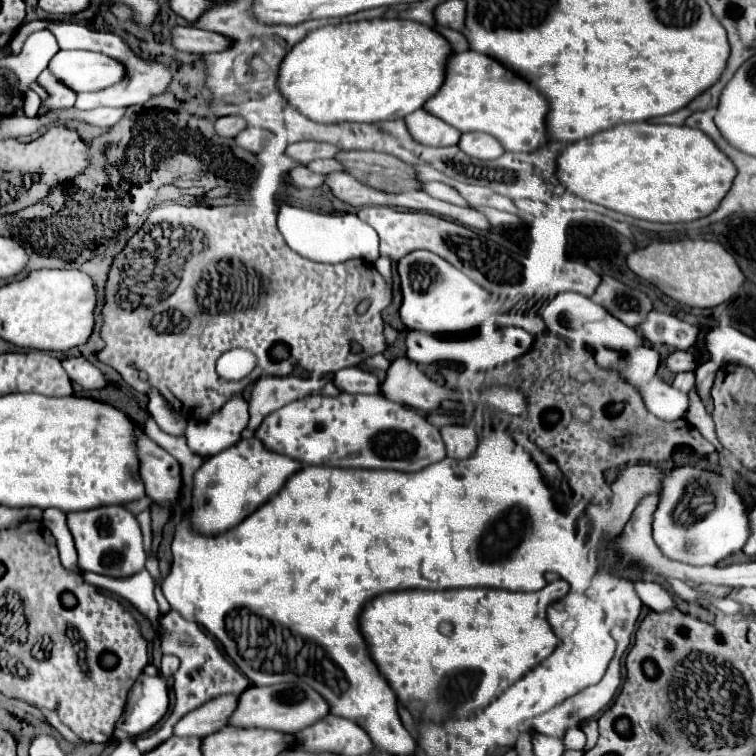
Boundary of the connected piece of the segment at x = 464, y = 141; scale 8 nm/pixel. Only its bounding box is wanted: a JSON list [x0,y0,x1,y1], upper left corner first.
[458,133,504,159]

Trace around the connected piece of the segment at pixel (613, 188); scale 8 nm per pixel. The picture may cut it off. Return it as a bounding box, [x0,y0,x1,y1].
[558,123,736,223]

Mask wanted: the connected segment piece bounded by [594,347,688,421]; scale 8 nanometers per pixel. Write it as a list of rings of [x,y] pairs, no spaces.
[[[638,347],[638,349],[632,349],[632,353],[618,353],[614,349],[596,349],[594,351],[594,359],[600,367],[610,367],[610,369],[616,369],[620,371],[620,375],[630,381],[640,393],[642,393],[642,399],[648,407],[650,413],[654,413],[656,417],[664,419],[664,421],[674,421],[674,419],[680,419],[686,415],[688,411],[688,395],[682,393],[682,391],[676,391],[672,385],[668,383],[662,383],[658,377],[656,377],[656,369],[658,369],[658,363],[660,363],[660,353],[652,347]]]

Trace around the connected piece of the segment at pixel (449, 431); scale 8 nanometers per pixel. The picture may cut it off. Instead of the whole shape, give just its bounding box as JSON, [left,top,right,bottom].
[440,425,478,459]

